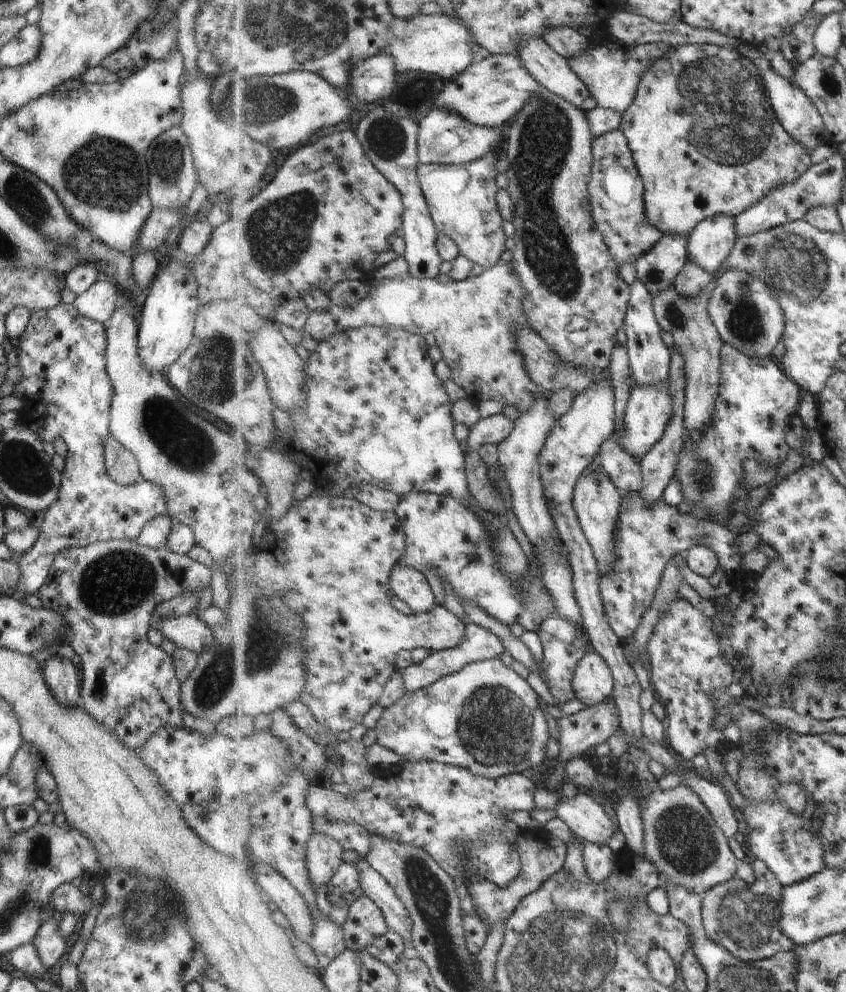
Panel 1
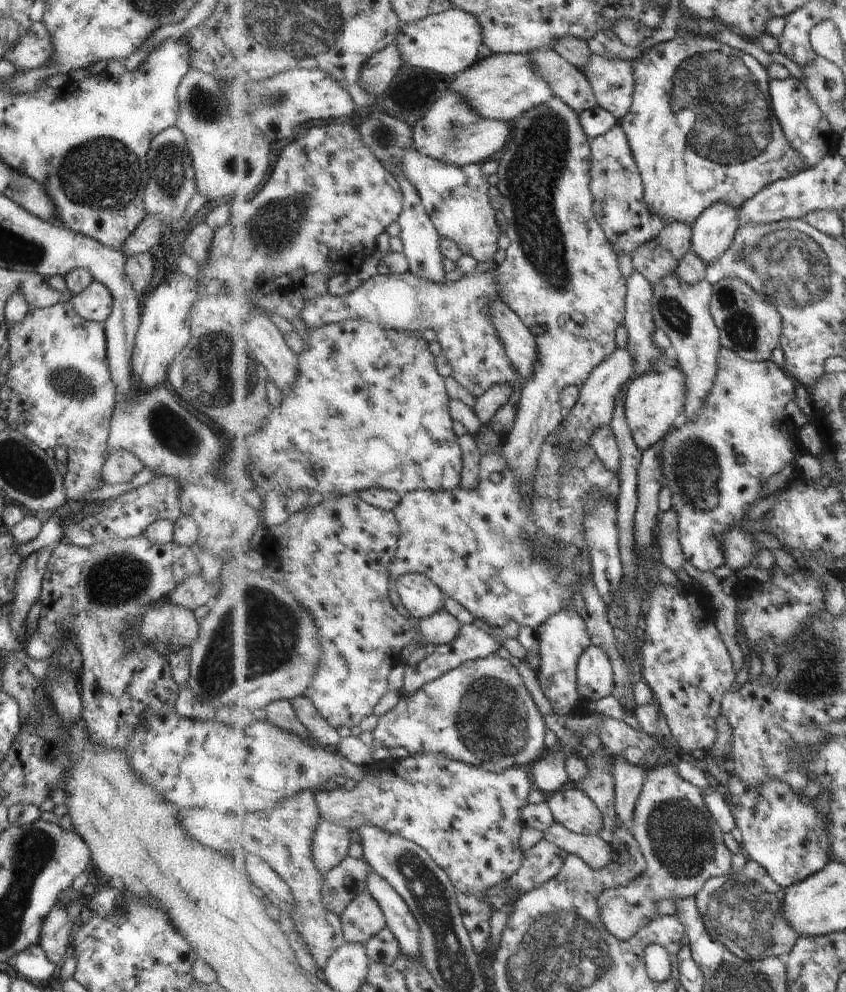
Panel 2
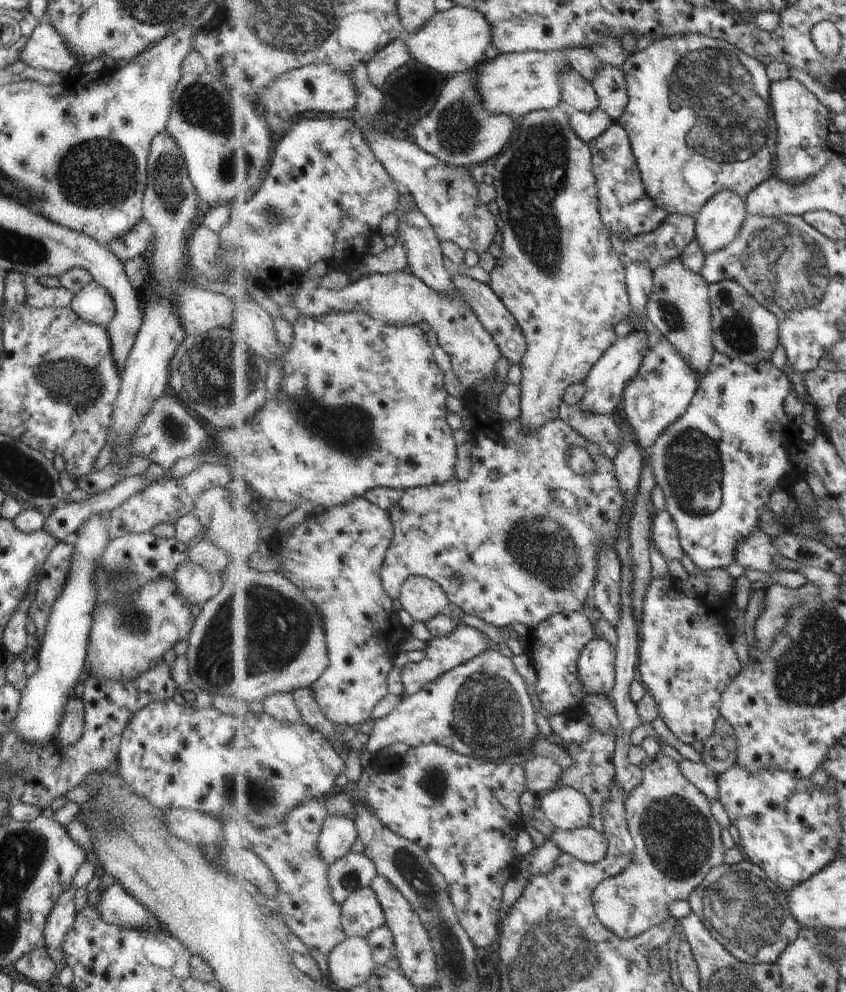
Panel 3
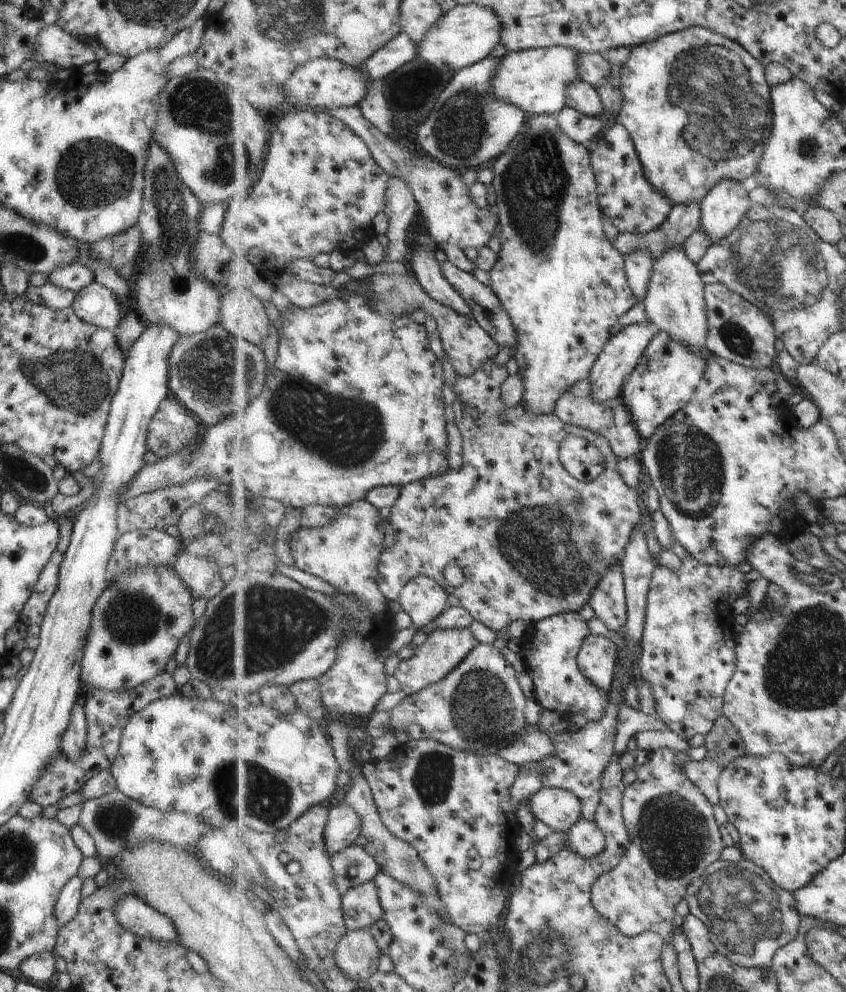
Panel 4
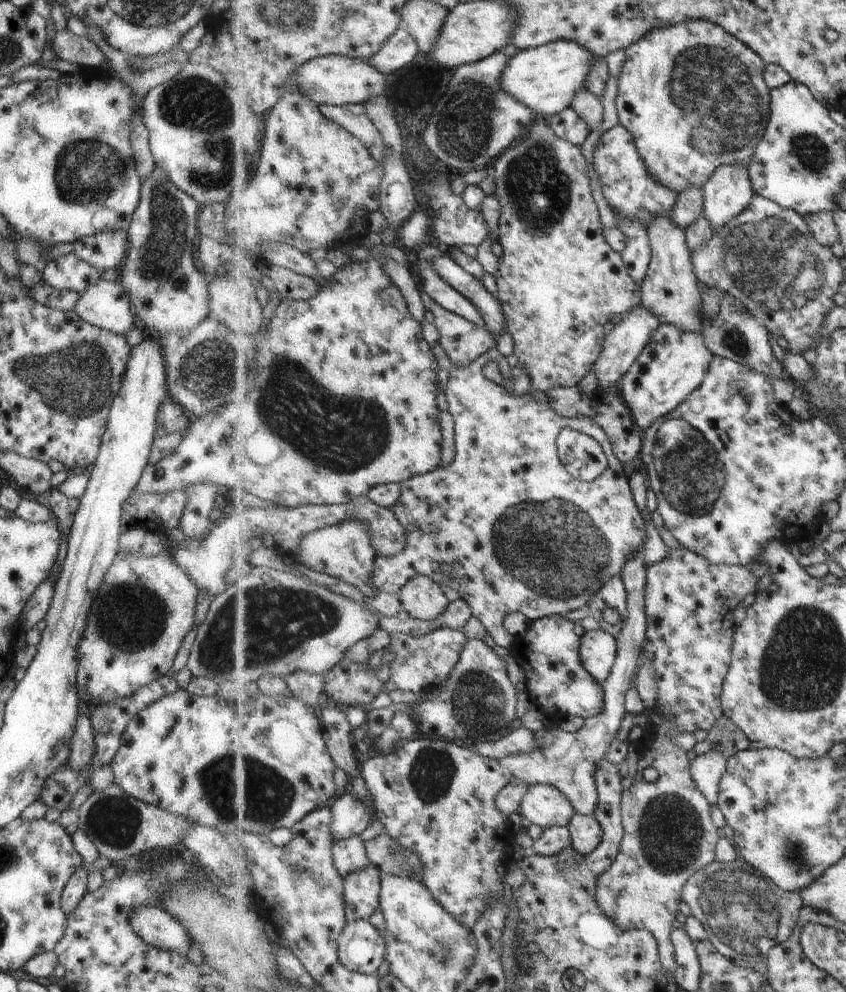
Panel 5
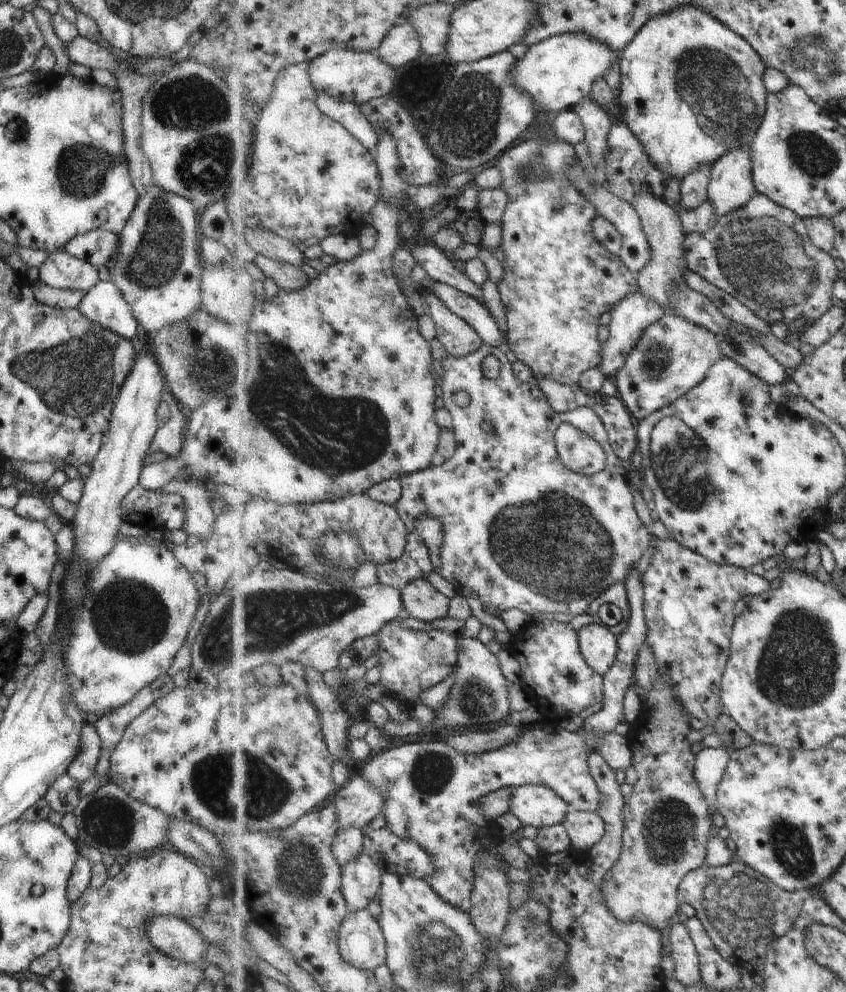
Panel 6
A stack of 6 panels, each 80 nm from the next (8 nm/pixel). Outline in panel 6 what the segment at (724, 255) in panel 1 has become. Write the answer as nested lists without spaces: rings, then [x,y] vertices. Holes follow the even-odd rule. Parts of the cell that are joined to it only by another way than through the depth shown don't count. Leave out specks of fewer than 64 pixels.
[[[733,149],[711,168],[708,200],[711,200],[719,220],[729,212],[747,206],[758,192],[753,180],[750,150]]]

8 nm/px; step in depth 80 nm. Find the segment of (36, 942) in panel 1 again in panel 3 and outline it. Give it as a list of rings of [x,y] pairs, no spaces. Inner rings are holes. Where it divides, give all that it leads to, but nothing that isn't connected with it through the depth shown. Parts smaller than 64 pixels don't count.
[[[71,884],[57,895],[50,913],[47,915],[43,929],[43,942],[49,958],[57,964],[64,958],[61,946],[64,941],[65,933],[72,925],[76,917],[73,907],[73,894],[76,886]]]

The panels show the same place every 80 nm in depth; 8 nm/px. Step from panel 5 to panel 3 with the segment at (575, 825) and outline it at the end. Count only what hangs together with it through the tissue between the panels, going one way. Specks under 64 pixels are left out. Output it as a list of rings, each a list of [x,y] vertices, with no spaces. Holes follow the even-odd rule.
[[[591,826],[577,830],[554,827],[553,832],[543,838],[557,844],[564,853],[576,856],[590,865],[601,862],[607,856],[610,845],[605,834]]]

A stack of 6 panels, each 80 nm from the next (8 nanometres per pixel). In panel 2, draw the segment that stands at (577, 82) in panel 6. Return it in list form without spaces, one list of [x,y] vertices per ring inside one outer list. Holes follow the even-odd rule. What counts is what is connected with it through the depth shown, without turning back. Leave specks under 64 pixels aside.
[[[527,53],[492,54],[481,58],[465,72],[457,73],[449,88],[460,94],[479,116],[508,124],[555,96],[551,85],[534,71],[532,57]]]

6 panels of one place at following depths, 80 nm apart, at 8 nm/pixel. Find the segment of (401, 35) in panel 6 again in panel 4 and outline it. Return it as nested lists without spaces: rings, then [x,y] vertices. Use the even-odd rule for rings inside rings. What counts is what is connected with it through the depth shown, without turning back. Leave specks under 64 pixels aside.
[[[407,33],[397,35],[378,50],[364,66],[365,72],[377,84],[389,73],[418,57],[416,44]]]

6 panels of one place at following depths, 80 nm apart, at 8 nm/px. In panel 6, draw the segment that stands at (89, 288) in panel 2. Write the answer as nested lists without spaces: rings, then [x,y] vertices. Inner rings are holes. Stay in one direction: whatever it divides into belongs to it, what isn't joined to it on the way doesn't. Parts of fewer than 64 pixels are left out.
[[[100,279],[86,290],[85,296],[77,304],[77,310],[87,320],[121,338],[132,341],[137,334],[137,321],[133,318],[132,309],[111,281]]]

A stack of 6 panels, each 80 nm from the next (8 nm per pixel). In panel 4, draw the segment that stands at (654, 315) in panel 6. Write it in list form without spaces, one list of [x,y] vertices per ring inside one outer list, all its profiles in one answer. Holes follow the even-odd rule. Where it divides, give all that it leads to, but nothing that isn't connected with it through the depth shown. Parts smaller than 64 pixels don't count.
[[[648,319],[645,325],[627,325],[621,332],[612,336],[608,345],[605,346],[604,352],[596,360],[596,364],[592,368],[592,373],[589,375],[589,380],[592,384],[590,397],[595,402],[621,401],[621,398],[623,398],[623,392],[621,390],[624,390],[624,384],[632,376],[632,372],[640,364],[648,346],[652,344],[653,338],[660,331],[660,328]]]

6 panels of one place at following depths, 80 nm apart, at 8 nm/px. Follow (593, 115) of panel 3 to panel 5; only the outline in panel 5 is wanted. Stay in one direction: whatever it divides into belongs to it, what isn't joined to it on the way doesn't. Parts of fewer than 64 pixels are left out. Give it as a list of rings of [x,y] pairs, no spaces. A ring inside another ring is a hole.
[[[572,106],[559,114],[546,116],[545,121],[553,127],[557,136],[579,146],[589,138],[593,130],[592,126],[580,114],[577,114]]]

